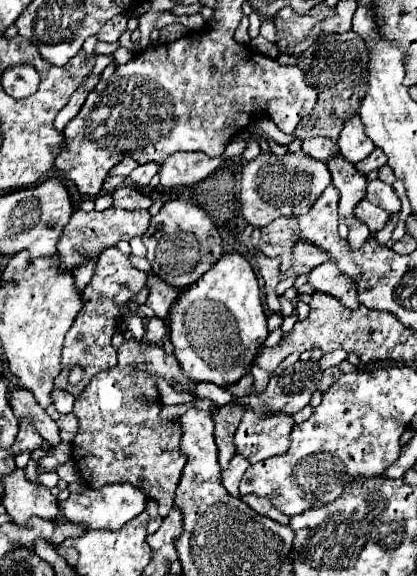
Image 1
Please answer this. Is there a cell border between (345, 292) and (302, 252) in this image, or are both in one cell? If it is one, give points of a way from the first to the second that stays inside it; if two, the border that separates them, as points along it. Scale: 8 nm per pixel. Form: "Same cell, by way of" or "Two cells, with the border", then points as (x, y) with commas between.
Two cells, with the border (308, 275), (309, 273), (311, 273), (313, 269), (315, 269), (316, 266), (322, 265), (325, 261), (328, 261), (330, 258)

